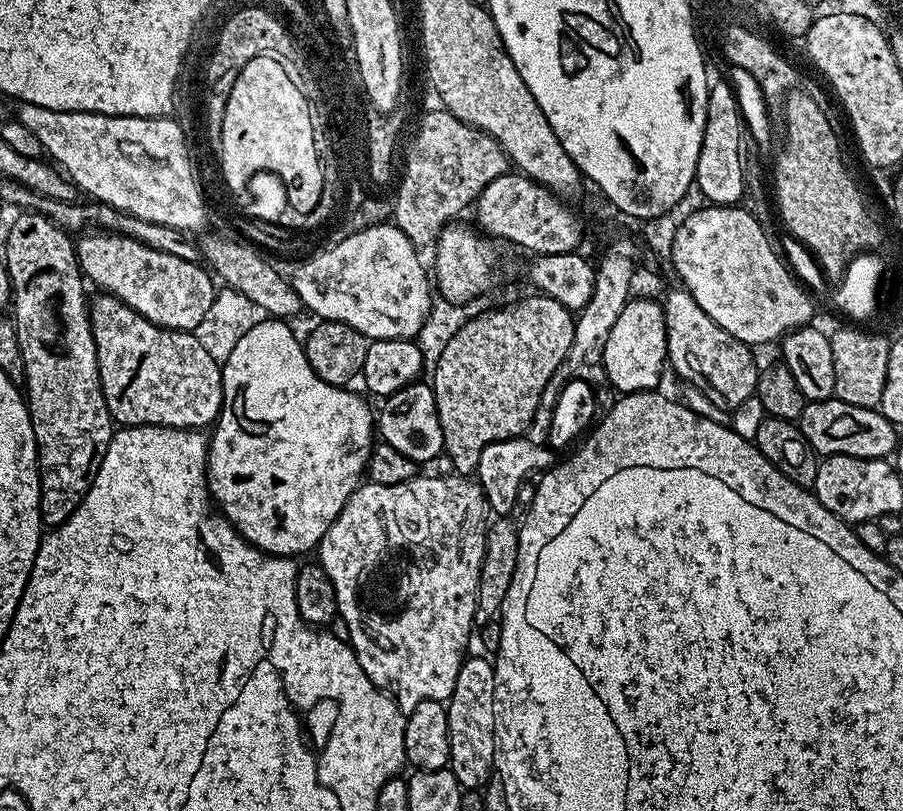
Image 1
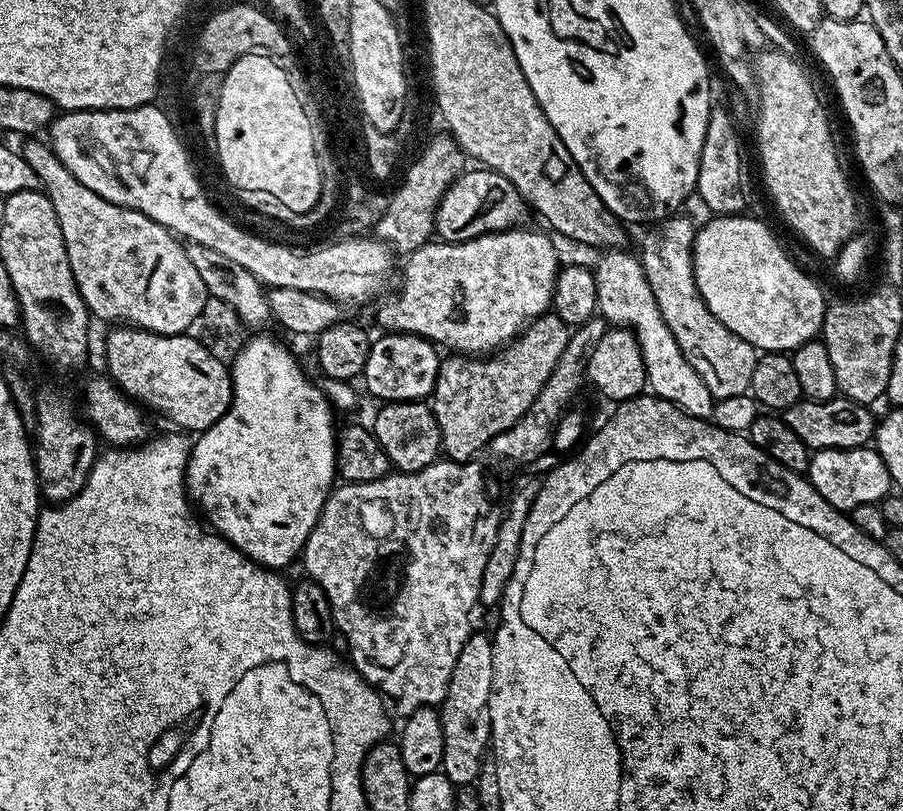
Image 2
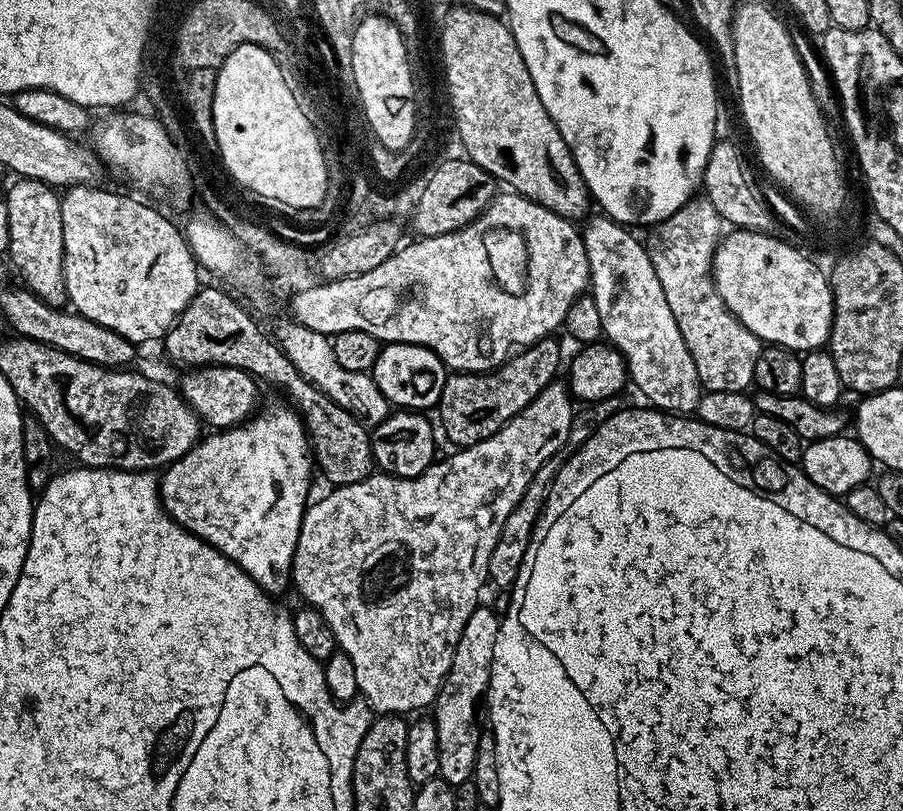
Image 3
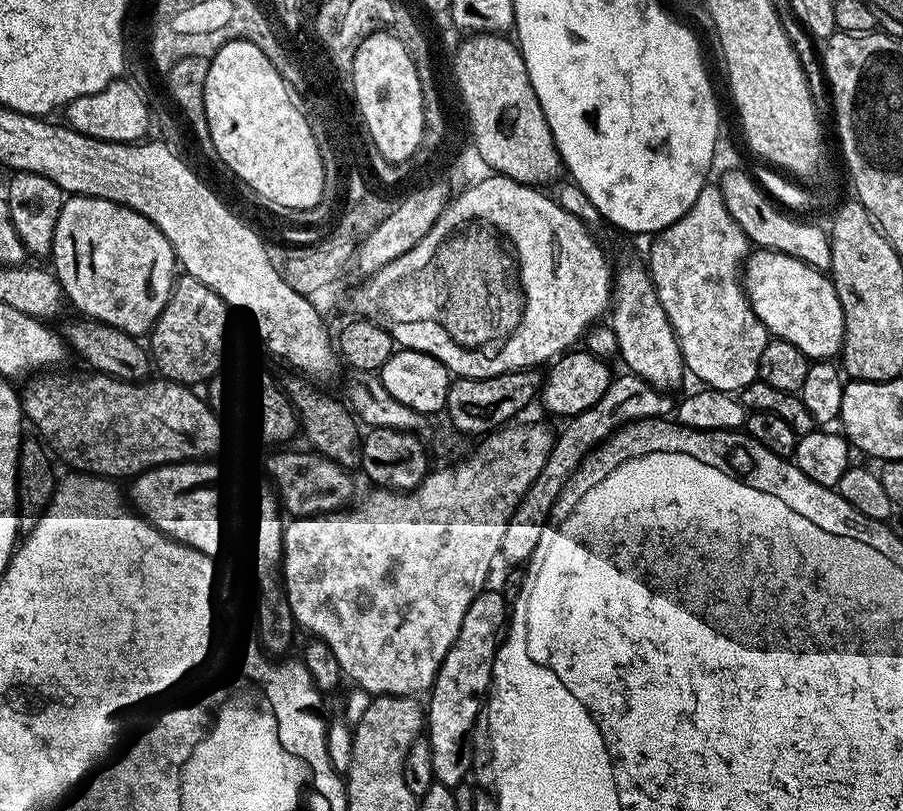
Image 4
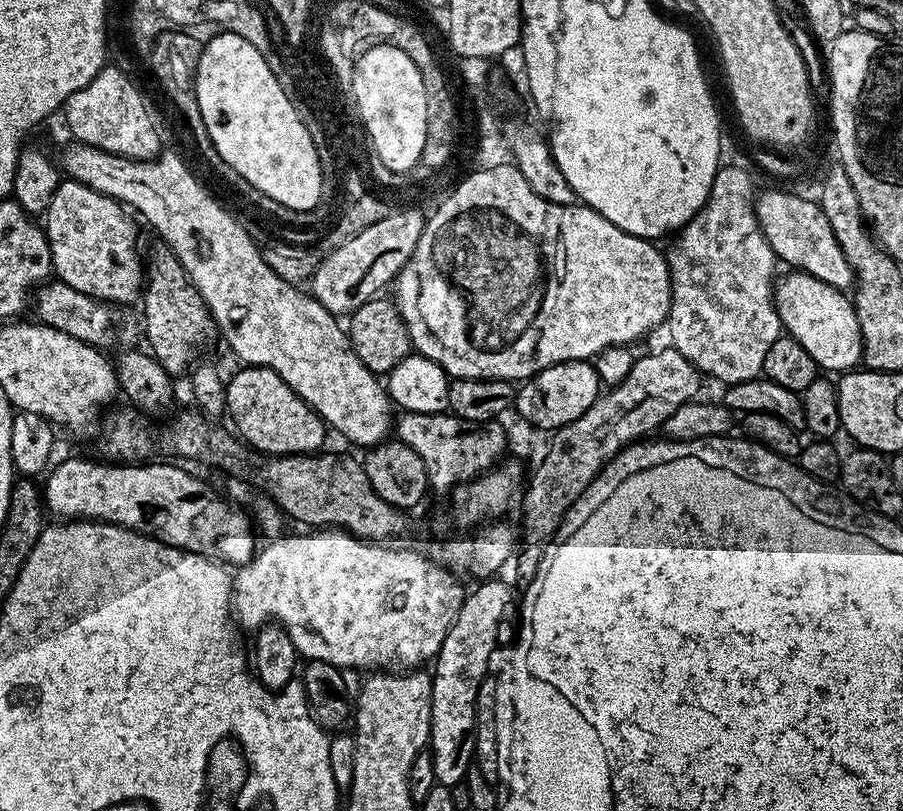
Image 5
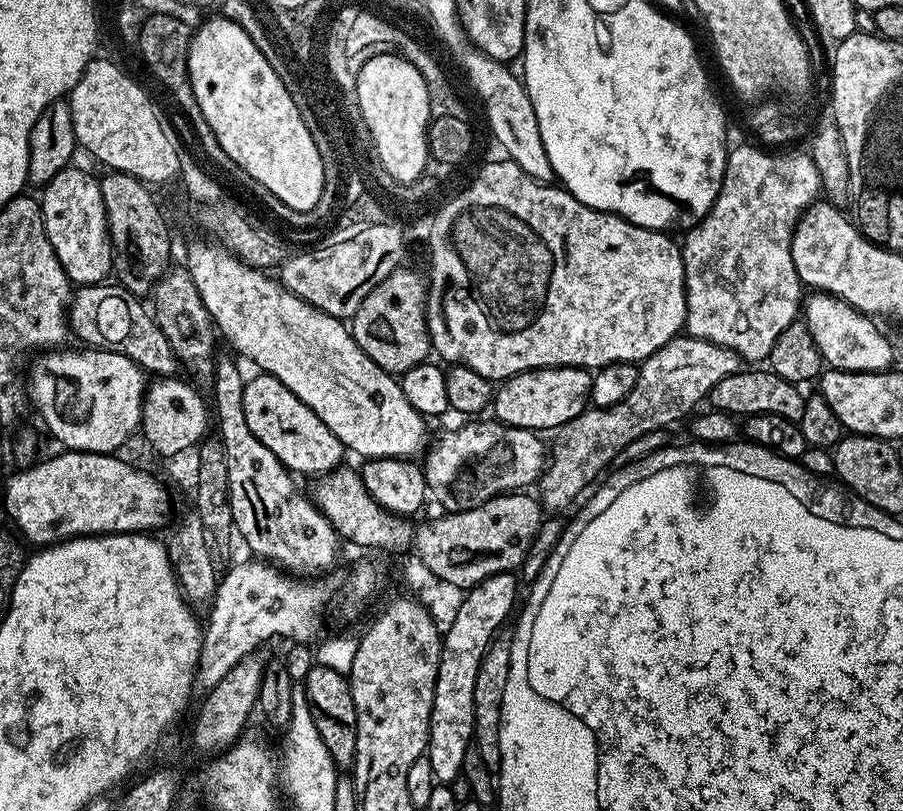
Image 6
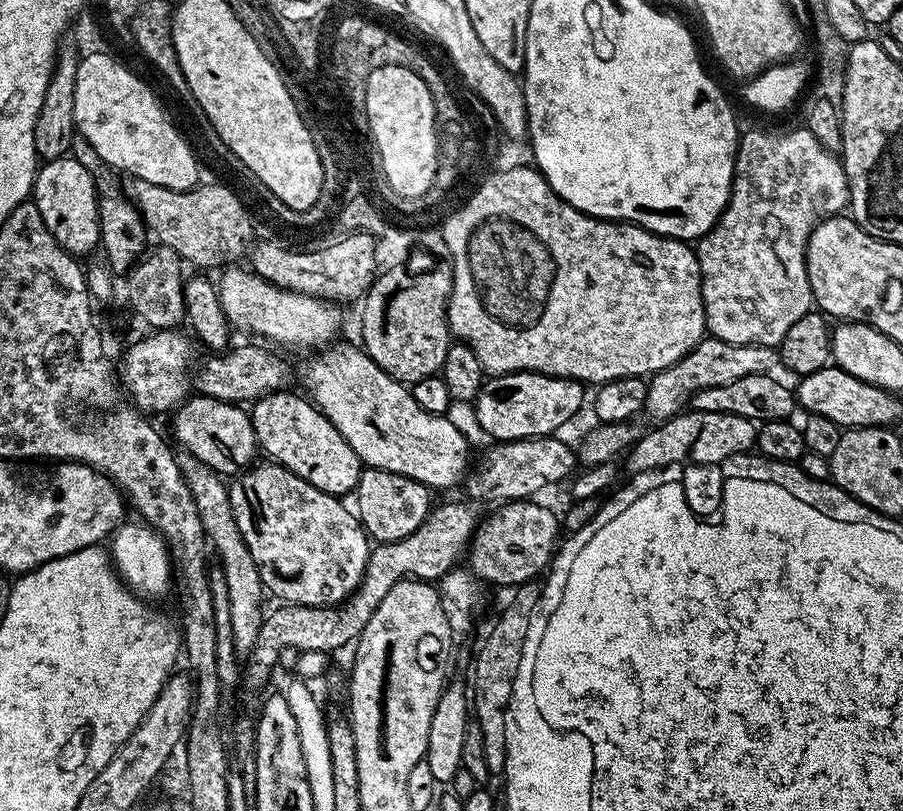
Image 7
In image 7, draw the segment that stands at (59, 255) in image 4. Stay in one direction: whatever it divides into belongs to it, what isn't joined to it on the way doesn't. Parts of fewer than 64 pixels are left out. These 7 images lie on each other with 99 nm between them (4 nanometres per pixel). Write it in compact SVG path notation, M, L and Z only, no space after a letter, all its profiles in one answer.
M71 154L56 160L46 160L39 165L36 182L32 185L31 195L46 222L46 230L54 234L56 241L72 256L84 255L100 243L100 209L98 193L92 175Z

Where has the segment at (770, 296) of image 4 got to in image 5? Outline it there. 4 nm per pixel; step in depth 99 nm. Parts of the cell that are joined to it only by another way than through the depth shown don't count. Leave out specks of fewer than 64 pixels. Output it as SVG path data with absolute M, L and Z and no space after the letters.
M799 270L787 274L781 275L774 284L776 312L783 331L806 346L806 354L814 358L817 369L829 368L835 374L855 369L864 354L855 303L849 297L847 300L841 289L831 288L810 274Z

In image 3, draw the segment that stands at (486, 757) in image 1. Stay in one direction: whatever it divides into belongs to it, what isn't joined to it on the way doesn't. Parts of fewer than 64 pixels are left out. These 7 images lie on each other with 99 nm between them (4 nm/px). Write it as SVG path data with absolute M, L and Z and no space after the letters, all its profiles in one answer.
M477 606L472 611L466 626L462 630L462 638L458 638L458 646L454 650L454 658L444 679L444 685L440 688L440 693L436 695L434 719L438 730L439 779L445 780L447 784L453 786L472 778L474 758L478 754L478 742L482 731L480 716L482 720L482 705L485 703L488 683L490 682L490 666L494 658L494 642L498 638L500 621L499 615L495 616L490 609L484 608L484 606Z

